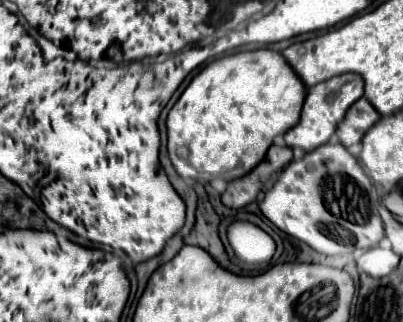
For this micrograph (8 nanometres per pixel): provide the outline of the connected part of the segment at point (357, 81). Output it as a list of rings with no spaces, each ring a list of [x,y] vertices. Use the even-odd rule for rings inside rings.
[[[342,74],[336,78],[330,78],[328,82],[316,84],[308,90],[304,108],[302,108],[302,118],[300,122],[290,128],[284,134],[284,140],[290,148],[302,148],[306,152],[312,152],[314,148],[326,144],[330,140],[330,136],[336,132],[336,126],[340,124],[340,120],[344,118],[346,110],[364,94],[364,82],[358,74]]]

